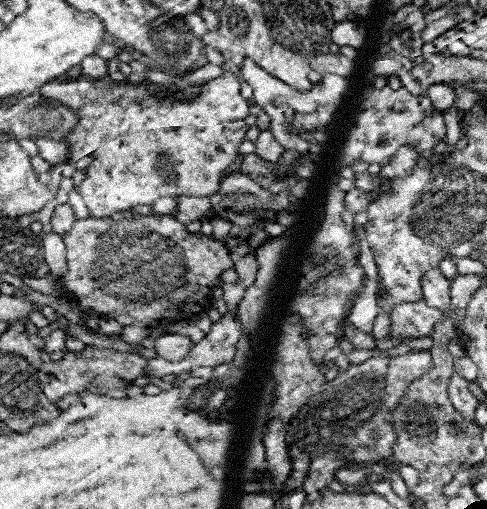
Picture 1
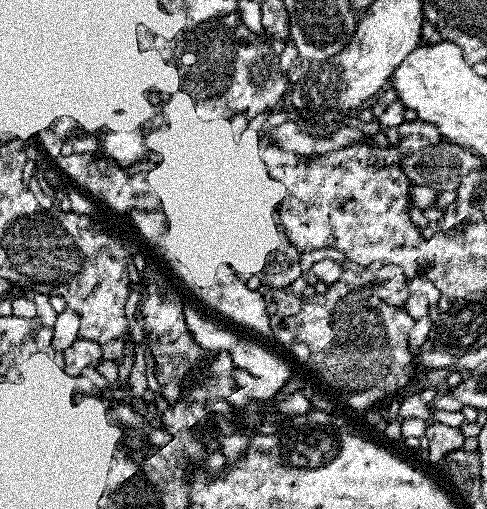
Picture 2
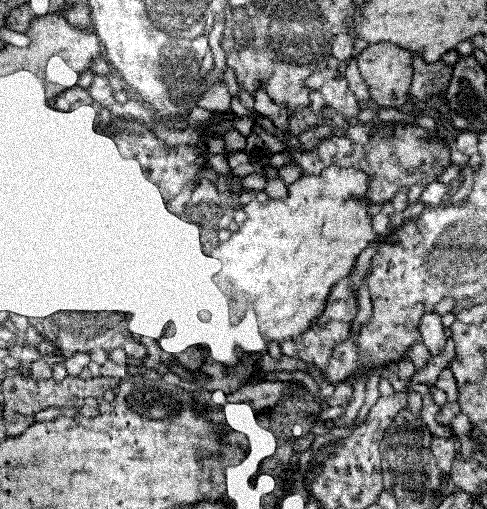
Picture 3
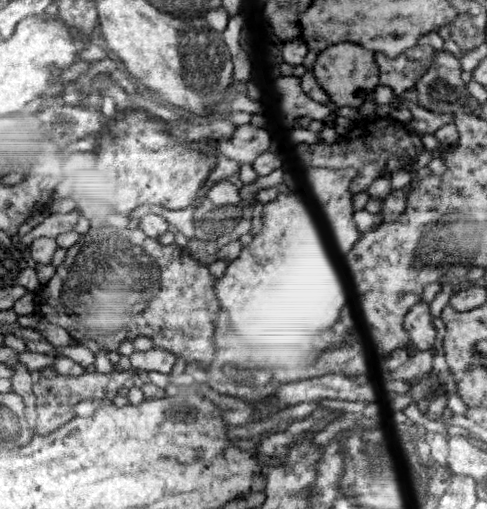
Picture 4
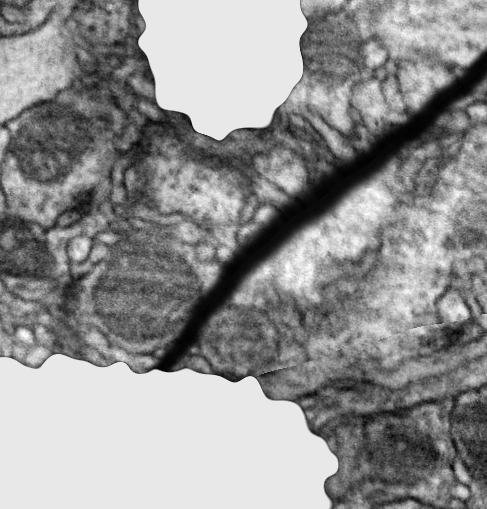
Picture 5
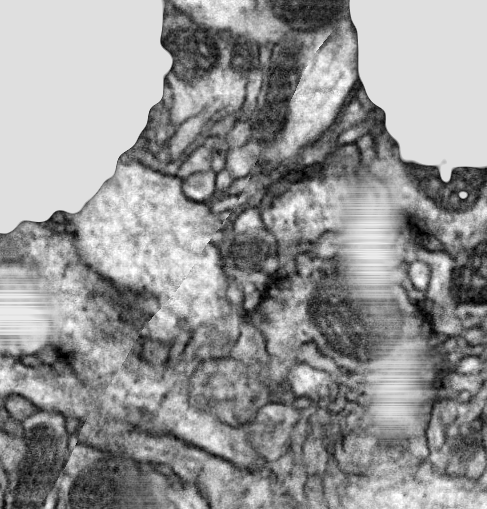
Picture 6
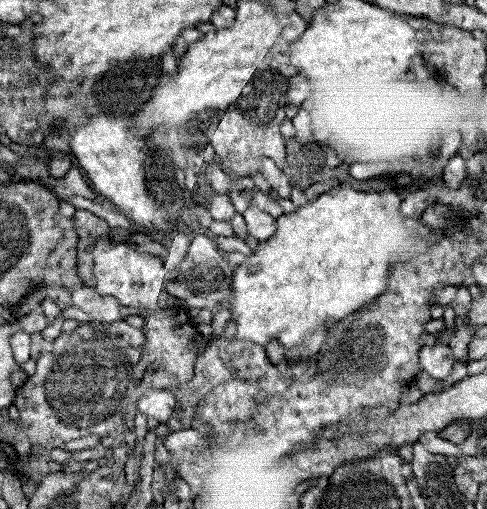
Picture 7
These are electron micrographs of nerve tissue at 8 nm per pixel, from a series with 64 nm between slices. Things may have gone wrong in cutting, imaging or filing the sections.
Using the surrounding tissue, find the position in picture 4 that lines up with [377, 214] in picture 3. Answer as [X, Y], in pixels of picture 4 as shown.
[352, 212]

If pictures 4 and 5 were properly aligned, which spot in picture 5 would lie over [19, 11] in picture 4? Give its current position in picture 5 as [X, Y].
[54, 0]

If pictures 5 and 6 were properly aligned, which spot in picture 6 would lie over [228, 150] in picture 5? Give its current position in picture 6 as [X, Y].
[282, 163]

